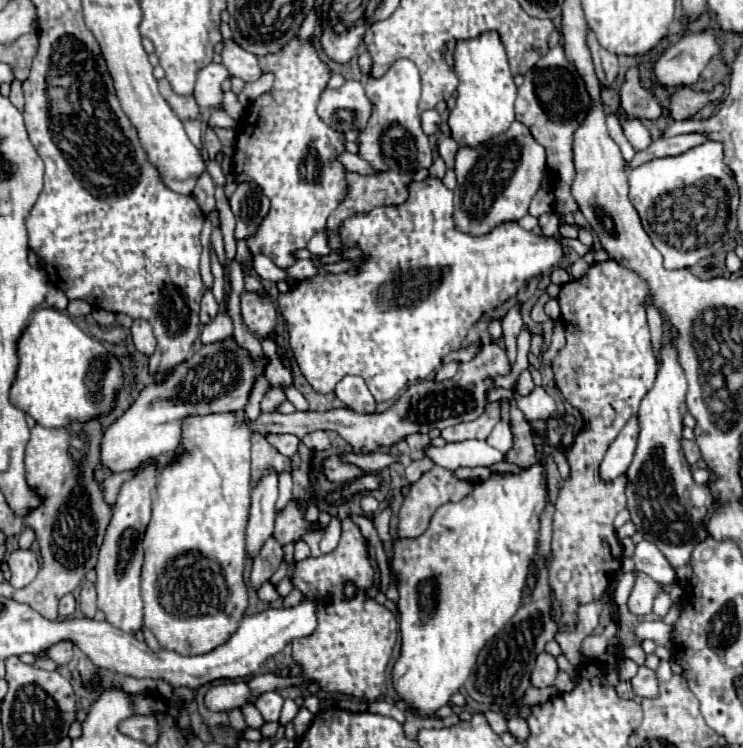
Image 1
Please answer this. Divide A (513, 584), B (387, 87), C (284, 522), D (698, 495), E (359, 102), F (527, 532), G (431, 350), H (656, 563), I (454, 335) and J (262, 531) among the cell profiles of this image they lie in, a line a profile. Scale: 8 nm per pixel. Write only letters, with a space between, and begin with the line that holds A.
A F
B
C
D
E
G I
H
J

